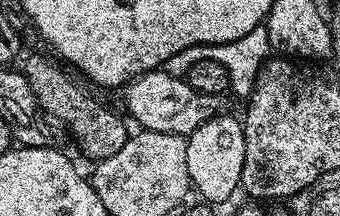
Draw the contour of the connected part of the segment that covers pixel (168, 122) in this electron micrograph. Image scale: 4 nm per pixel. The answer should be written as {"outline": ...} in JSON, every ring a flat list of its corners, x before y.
{"outline":[[162,70,145,72,137,76,123,89,124,111,131,117,138,129,159,134,176,134,188,138,199,126,203,126,213,116,222,111,221,96,208,96,186,84,179,76,172,76]]}

